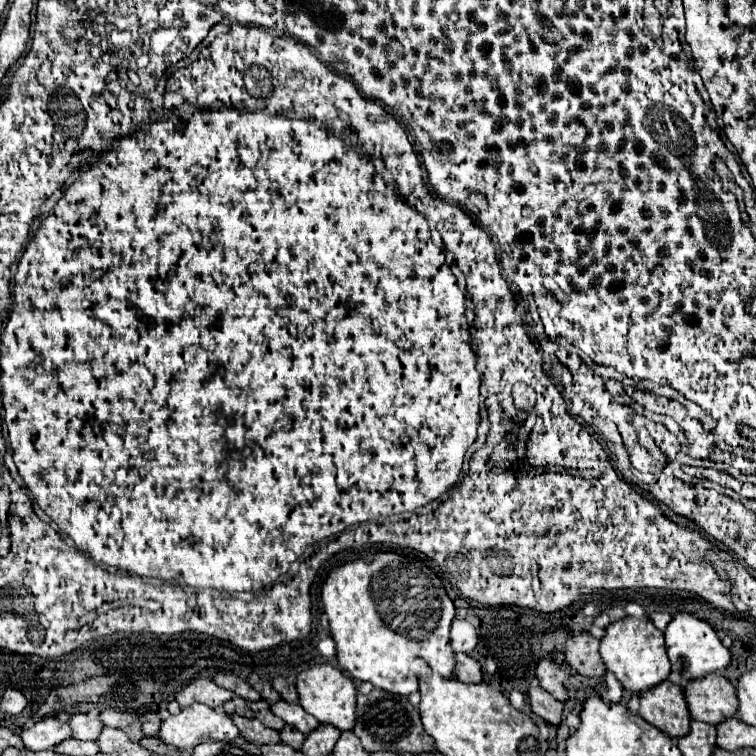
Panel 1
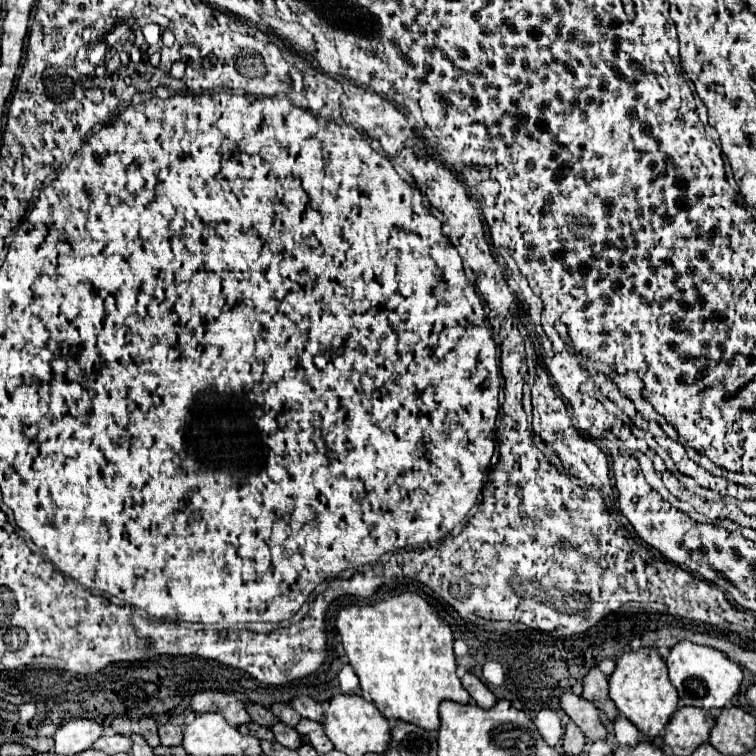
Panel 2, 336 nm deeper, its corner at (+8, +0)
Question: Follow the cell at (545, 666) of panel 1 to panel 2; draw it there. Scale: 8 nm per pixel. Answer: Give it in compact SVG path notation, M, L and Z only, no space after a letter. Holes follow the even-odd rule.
M566 690L560 698L562 710L568 714L568 718L584 732L584 736L590 742L598 742L598 740L606 740L608 738L608 730L600 720L600 712L594 704L590 704L584 698L578 698L576 694L572 694L570 690Z

